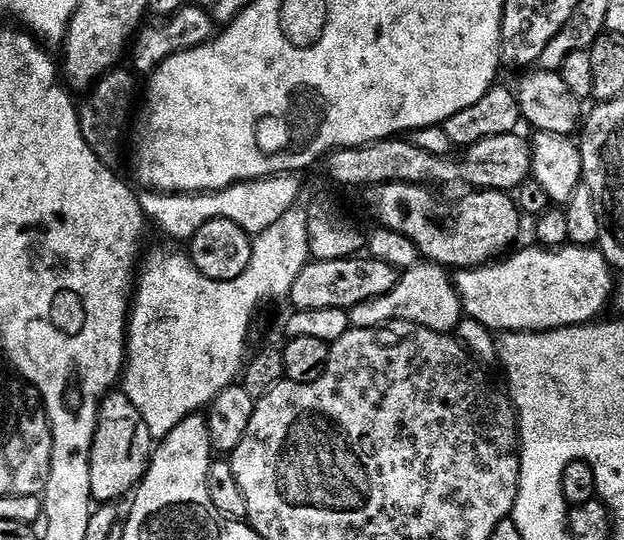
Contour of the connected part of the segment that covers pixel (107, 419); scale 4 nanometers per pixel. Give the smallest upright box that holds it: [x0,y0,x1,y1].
[87,392,155,504]

